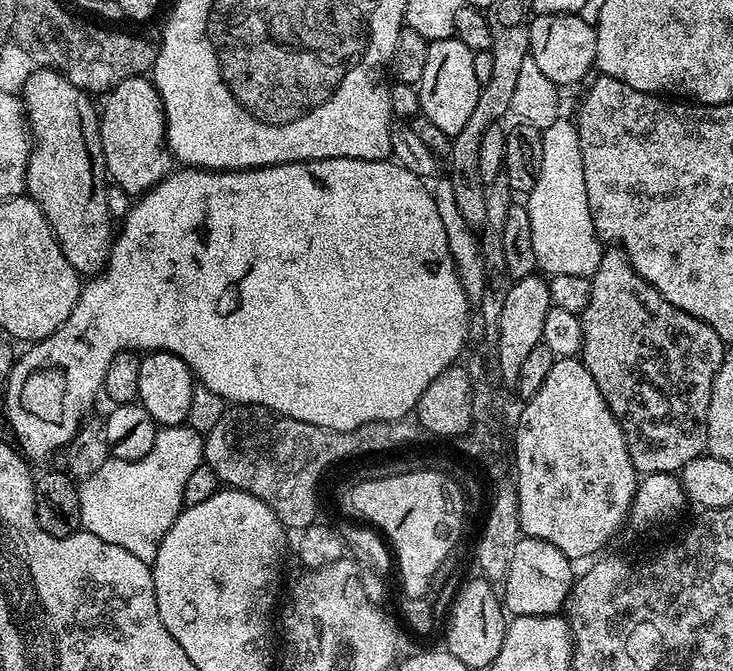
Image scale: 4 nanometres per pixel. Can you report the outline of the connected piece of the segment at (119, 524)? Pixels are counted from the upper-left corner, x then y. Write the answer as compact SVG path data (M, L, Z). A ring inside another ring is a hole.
M187 423L173 428L161 427L156 433L150 454L137 460L109 458L102 462L95 474L90 474L90 478L79 481L80 528L102 538L102 542L122 546L122 550L130 550L134 558L142 558L149 562L155 560L162 538L166 538L170 526L174 526L178 514L185 507L184 491L190 474L194 474L194 470L198 470L198 466L204 463L205 433L188 427Z

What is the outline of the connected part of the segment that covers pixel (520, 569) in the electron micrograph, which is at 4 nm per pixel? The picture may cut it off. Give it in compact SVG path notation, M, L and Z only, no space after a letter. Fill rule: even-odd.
M521 535L510 554L508 573L502 581L502 603L512 616L554 616L567 605L574 583L573 561L558 546Z

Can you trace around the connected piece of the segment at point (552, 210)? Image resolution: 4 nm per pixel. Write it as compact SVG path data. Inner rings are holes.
M561 118L543 129L542 174L538 174L534 190L527 193L526 207L530 214L530 231L534 234L534 258L537 269L549 277L558 274L578 274L591 278L598 270L598 262L604 257L605 249L594 230L590 206L586 202L586 178L582 174L582 146L578 142L578 130L571 119Z

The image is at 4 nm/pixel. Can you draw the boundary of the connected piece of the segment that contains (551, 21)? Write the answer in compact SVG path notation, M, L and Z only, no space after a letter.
M575 12L533 15L528 54L534 66L538 66L550 82L557 86L576 84L588 71L593 71L596 63L596 29L587 25Z

